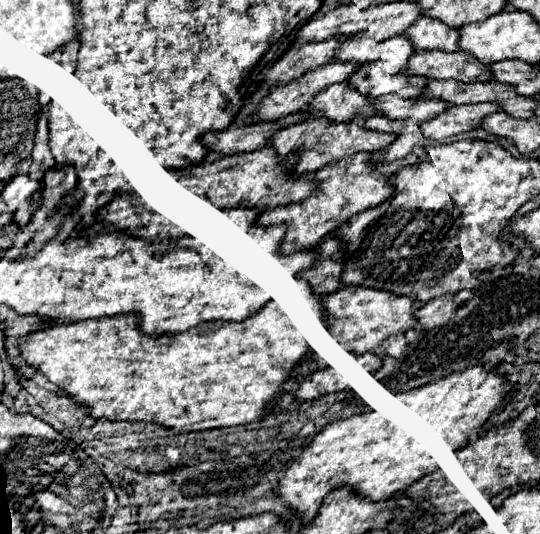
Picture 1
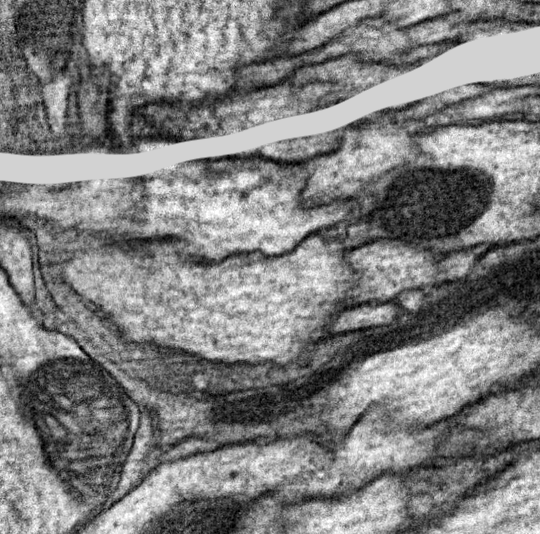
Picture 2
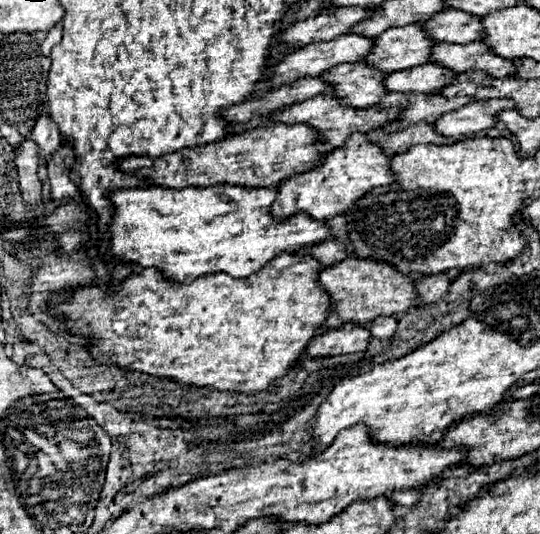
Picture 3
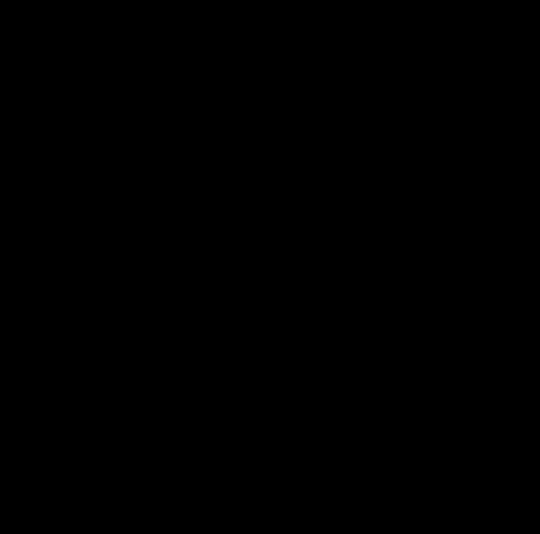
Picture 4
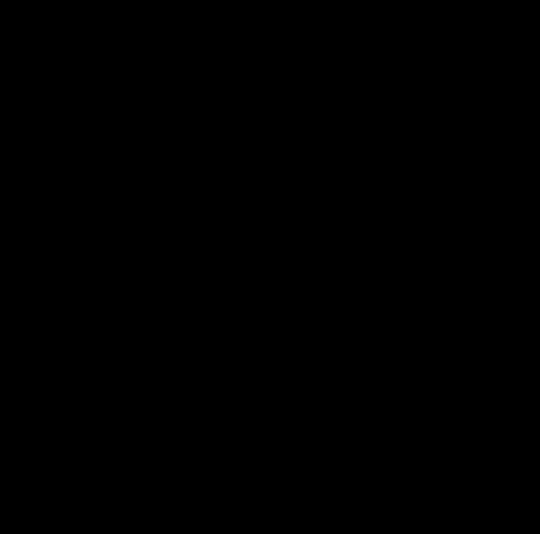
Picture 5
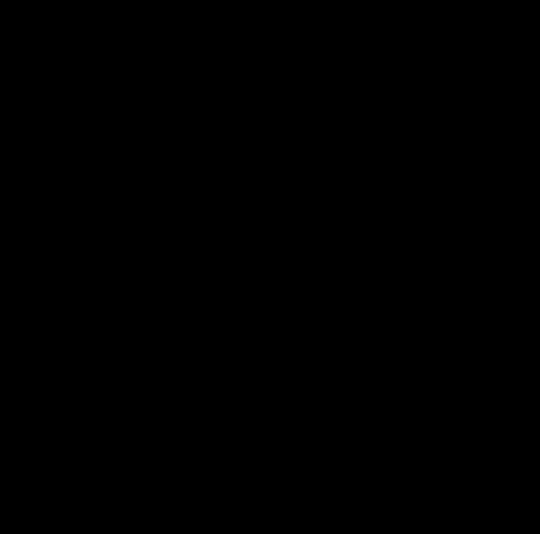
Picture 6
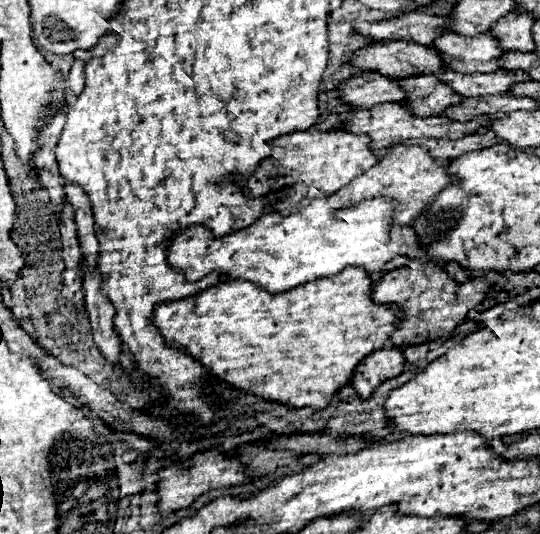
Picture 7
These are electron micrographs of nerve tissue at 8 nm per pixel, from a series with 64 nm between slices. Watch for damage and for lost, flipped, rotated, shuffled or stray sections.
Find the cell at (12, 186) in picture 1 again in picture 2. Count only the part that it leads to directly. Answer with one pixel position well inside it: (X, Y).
(55, 94)

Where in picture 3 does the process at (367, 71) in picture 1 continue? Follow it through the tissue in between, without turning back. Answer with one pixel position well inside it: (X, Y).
(401, 48)

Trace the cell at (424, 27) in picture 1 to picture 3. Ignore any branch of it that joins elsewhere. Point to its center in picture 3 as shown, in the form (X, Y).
(451, 27)

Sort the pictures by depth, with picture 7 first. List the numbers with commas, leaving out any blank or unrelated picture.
7, 3, 2, 1

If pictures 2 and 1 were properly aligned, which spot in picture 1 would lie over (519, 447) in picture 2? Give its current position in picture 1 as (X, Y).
(509, 492)

